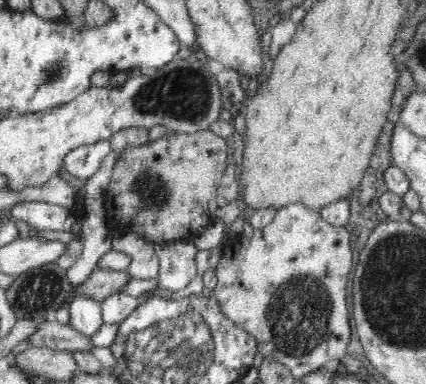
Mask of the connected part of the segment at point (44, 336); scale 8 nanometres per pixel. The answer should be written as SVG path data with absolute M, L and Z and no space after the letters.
M55 319L41 322L30 340L32 346L47 347L59 351L89 351L93 348L90 337L77 332L70 324L62 324Z

